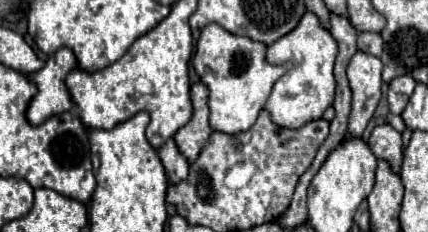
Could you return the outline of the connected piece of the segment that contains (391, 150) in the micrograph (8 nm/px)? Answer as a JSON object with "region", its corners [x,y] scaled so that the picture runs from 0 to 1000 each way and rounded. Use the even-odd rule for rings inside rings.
{"region":[[[897,530],[897,539],[888,539],[869,565],[860,625],[874,651],[879,685],[907,694],[907,711],[921,746],[935,737],[935,711],[939,711],[939,599],[935,599],[930,565],[921,565],[911,539]]]}

